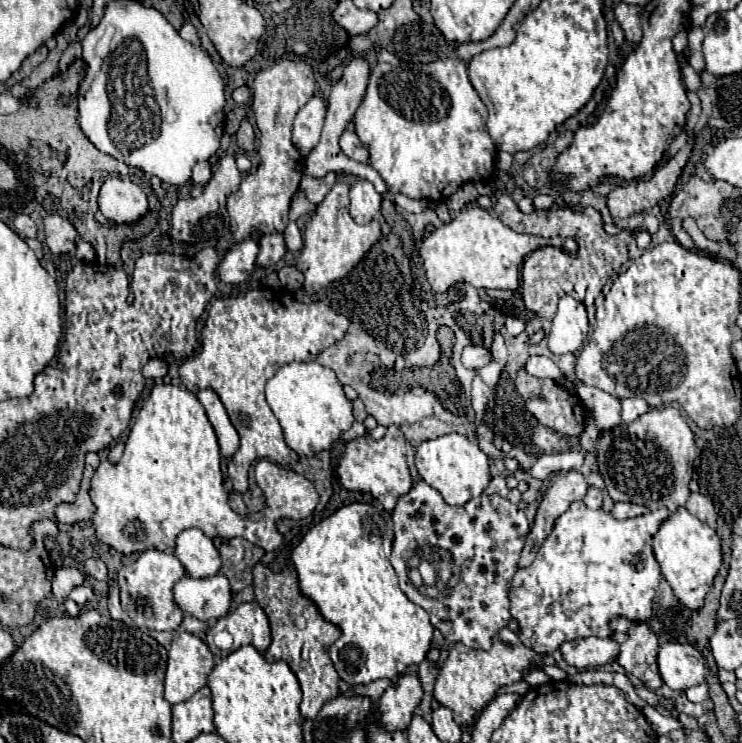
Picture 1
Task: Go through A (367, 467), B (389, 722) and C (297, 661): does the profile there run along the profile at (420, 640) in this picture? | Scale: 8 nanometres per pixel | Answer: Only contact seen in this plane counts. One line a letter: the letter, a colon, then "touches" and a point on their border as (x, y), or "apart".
A: touches (383, 507)
B: touches (401, 673)
C: touches (323, 618)

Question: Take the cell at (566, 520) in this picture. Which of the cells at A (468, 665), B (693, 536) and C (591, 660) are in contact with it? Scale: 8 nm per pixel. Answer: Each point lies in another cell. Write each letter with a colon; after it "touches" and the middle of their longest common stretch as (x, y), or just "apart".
A: touches (524, 644)
B: touches (652, 548)
C: touches (584, 637)

